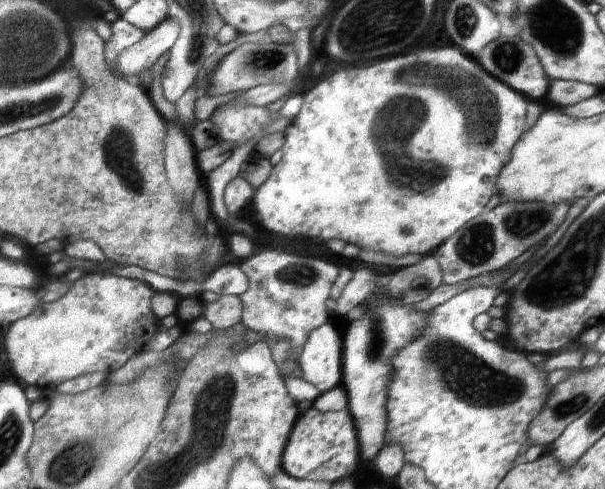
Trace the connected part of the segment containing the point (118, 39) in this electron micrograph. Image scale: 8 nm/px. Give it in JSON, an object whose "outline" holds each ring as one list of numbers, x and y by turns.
{"outline":[[121,16,110,26,111,38,106,42,105,55,108,69,113,69,120,53,133,44,139,43,147,33,137,26,134,26,132,22,125,21]]}

